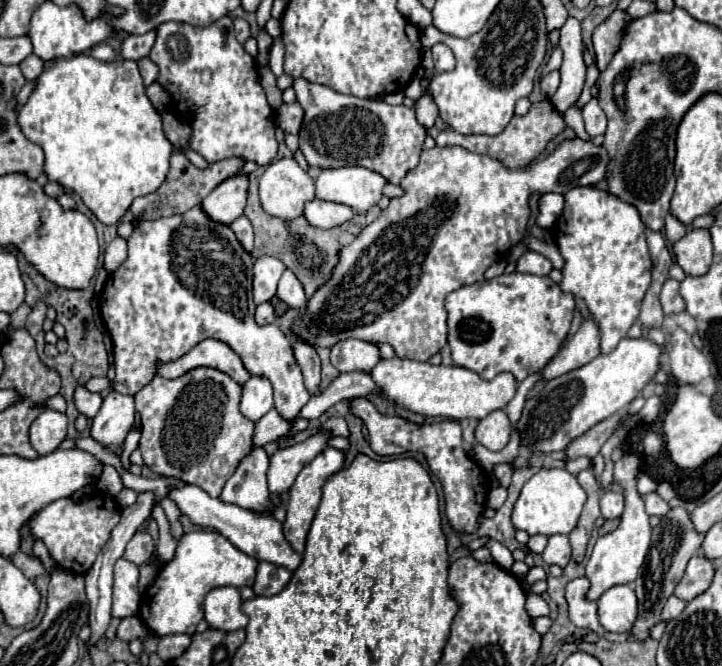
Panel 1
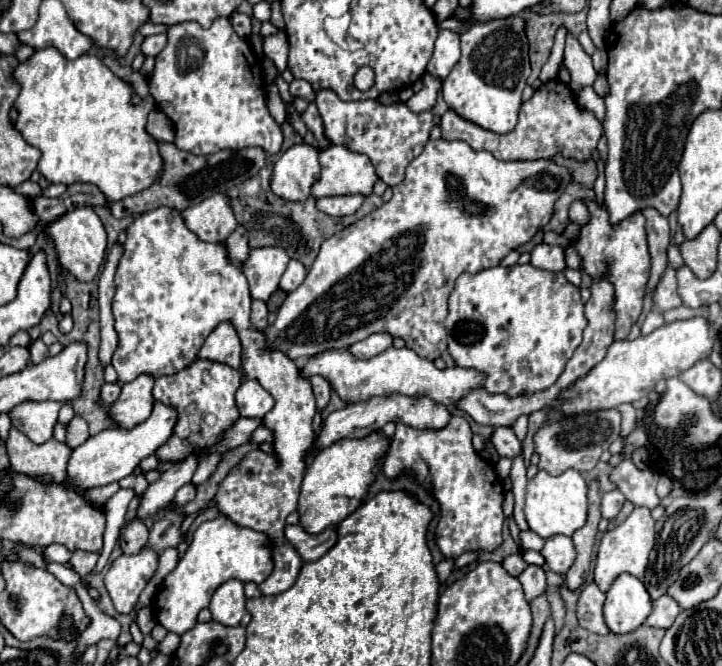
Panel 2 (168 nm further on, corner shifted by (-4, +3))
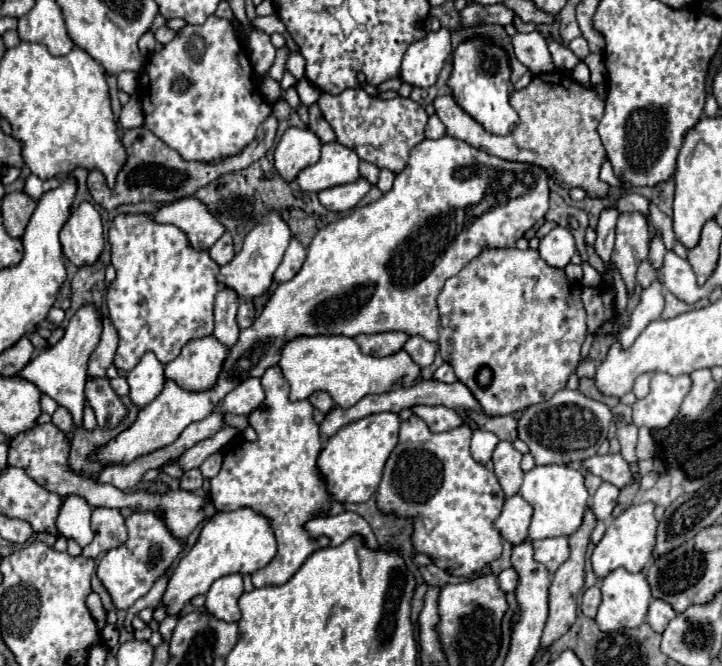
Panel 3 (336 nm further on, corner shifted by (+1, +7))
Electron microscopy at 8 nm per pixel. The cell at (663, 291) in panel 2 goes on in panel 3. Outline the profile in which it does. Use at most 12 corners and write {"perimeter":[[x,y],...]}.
{"perimeter":[[648,261],[638,265],[636,281],[642,287],[648,287],[656,279],[656,271]]}

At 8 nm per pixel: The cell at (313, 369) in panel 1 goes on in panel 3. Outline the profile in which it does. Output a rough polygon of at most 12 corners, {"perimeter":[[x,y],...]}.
{"perimeter":[[324,393],[310,397],[324,415],[334,407],[332,397]]}

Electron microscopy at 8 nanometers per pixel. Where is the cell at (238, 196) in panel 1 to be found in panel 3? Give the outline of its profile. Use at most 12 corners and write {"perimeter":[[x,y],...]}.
{"perimeter":[[192,197],[160,207],[152,219],[176,225],[196,251],[224,235]]}

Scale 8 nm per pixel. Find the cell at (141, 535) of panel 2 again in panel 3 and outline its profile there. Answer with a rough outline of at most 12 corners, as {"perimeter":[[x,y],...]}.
{"perimeter":[[118,509],[92,511],[94,541],[84,557],[118,547],[128,537]]}

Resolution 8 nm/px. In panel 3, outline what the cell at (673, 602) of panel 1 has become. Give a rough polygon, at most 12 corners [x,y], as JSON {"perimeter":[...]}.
{"perimeter":[[662,599],[650,603],[646,621],[656,633],[676,617]]}

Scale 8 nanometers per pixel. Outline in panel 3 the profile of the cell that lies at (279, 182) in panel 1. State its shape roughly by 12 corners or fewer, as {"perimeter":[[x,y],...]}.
{"perimeter":[[288,127],[274,165],[288,181],[320,159],[312,129]]}

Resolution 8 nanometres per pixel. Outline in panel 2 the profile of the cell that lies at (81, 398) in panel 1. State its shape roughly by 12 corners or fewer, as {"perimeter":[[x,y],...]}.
{"perimeter":[[119,383],[101,387],[101,405],[113,405],[121,393]]}

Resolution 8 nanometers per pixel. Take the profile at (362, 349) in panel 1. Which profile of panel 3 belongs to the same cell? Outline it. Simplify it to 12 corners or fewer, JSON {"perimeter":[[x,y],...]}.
{"perimeter":[[402,331],[356,335],[364,353],[386,357],[410,339]]}

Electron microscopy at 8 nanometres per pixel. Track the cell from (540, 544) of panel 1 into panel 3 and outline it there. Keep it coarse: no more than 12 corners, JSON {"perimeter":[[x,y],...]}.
{"perimeter":[[506,499],[494,527],[516,545],[528,537],[532,507]]}

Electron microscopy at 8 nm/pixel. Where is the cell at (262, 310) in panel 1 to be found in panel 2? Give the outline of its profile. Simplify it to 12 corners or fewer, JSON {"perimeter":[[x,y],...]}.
{"perimeter":[[253,301],[251,321],[257,329],[267,327],[265,301]]}

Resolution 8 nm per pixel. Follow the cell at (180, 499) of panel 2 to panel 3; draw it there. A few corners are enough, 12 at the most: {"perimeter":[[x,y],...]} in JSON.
{"perimeter":[[188,469],[180,479],[180,487],[196,491],[202,487],[200,469]]}

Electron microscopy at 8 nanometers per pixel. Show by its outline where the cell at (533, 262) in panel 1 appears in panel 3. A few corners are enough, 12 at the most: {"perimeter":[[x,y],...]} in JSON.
{"perimeter":[[554,227],[538,251],[548,265],[564,269],[576,253],[574,237]]}

